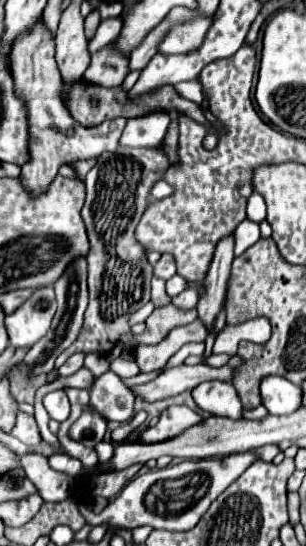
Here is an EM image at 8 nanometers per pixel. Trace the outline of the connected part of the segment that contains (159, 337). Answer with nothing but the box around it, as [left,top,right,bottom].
[135,305,197,343]

